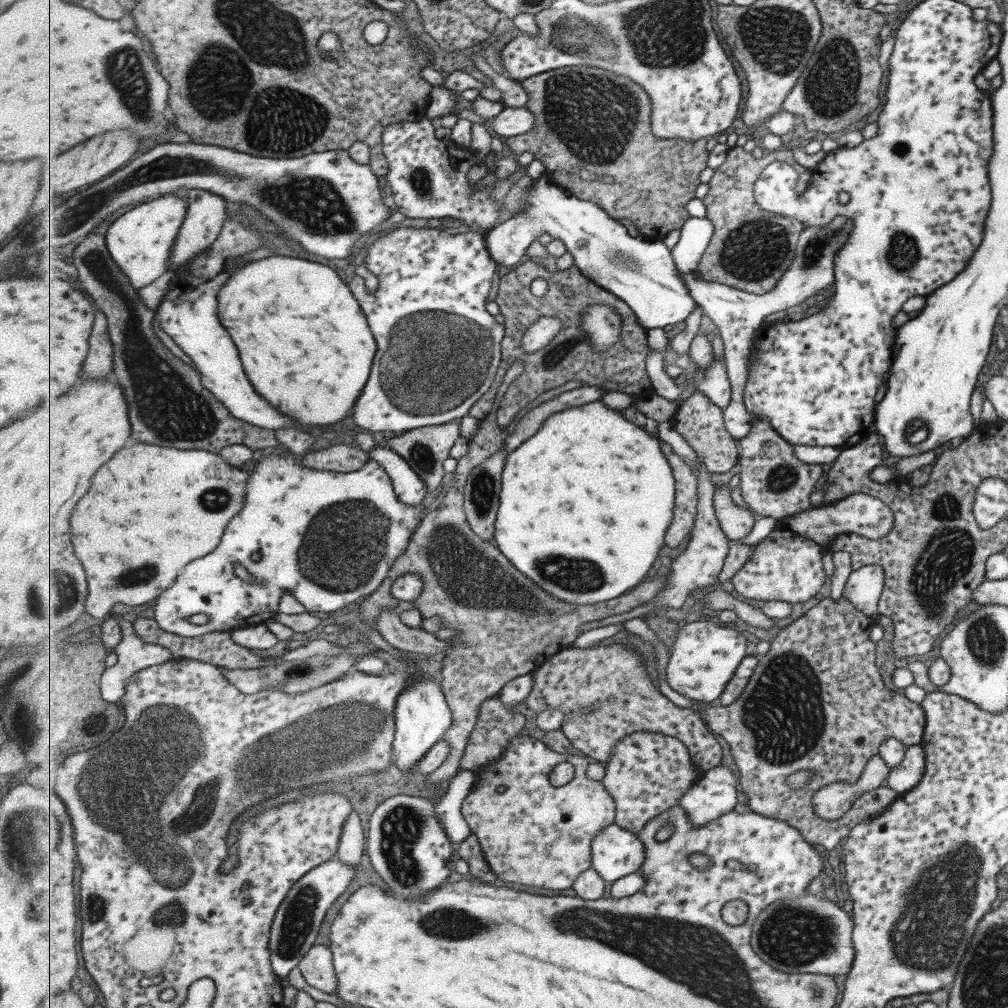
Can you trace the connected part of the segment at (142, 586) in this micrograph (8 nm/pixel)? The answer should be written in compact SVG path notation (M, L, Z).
M135 444L123 448L99 474L83 506L75 510L71 530L75 530L75 550L87 566L90 593L87 612L96 618L110 614L115 604L141 606L156 600L171 588L183 568L218 548L226 528L242 512L252 469L234 467L223 455L208 450L179 450L171 446Z

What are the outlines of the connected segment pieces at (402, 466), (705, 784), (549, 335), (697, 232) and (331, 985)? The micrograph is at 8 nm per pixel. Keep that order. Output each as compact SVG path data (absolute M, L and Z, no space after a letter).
M388 445L373 446L370 457L390 474L395 492L404 503L418 505L428 501L429 490L426 482L411 468L411 465Z
M720 764L702 776L699 786L687 790L680 798L680 805L692 818L694 827L702 827L731 812L737 806L737 784L735 774Z
M553 316L539 317L525 333L522 338L522 349L525 352L537 352L548 346L549 343L564 328L562 318Z
M691 217L680 231L681 239L673 248L677 268L683 273L696 273L698 262L702 260L715 234L714 224L707 217Z
M315 945L299 962L298 968L311 987L323 993L337 994L339 979L330 946Z

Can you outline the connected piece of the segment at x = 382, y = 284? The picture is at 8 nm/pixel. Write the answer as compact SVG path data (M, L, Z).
M407 226L388 231L381 238L374 240L372 245L365 248L365 260L362 262L366 268L378 279L379 285L375 293L369 293L365 288L365 280L356 278L349 284L355 298L359 298L359 304L371 324L371 330L375 330L375 338L379 342L379 356L375 358L371 382L367 384L367 390L363 390L363 398L359 398L359 406L355 406L354 422L367 432L403 432L426 426L444 425L463 418L474 408L475 402L491 388L499 364L501 364L501 345L506 337L506 325L501 318L493 318L493 314L487 312L485 304L491 294L497 262L491 258L487 248L486 235L479 231L471 230L464 234L449 234L439 228L416 228Z

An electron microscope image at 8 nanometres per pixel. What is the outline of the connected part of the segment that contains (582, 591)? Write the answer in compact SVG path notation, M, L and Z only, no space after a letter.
M603 401L590 402L575 406L575 408L566 408L557 412L557 414L553 414L553 416L549 416L545 420L545 424L541 426L541 430L533 438L529 438L523 446L514 450L515 456L513 456L513 452L510 452L506 460L502 474L501 508L498 511L499 518L496 519L497 534L495 534L495 540L497 540L497 546L537 586L541 586L543 590L565 602L593 605L621 597L622 594L641 584L639 582L649 574L651 568L655 567L653 564L659 558L661 548L667 546L667 531L670 529L676 514L676 480L673 467L670 459L663 452L661 439L650 434L641 424L633 424L633 422L625 420L623 416L623 413L611 408Z

